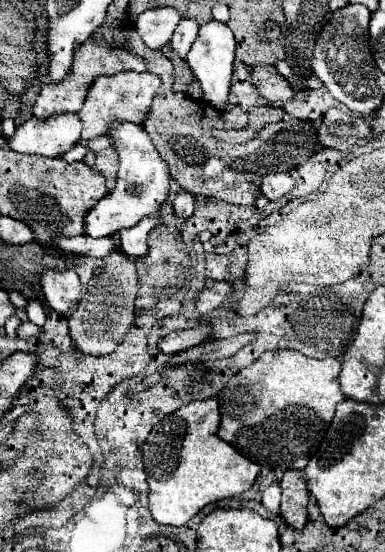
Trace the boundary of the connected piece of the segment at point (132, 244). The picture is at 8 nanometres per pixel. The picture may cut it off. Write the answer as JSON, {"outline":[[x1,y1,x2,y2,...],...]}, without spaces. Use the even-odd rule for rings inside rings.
{"outline":[[145,217,135,227,119,231,121,235,121,251,127,257,143,257,147,253,147,233,157,225,153,217]]}

